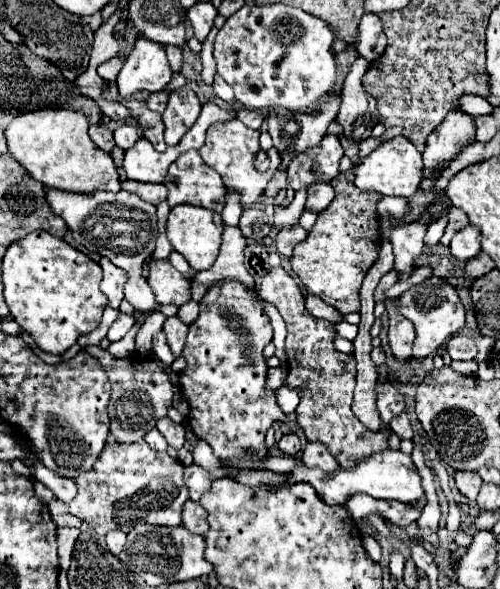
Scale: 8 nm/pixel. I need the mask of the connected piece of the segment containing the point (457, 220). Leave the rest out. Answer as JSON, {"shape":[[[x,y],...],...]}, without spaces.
{"shape":[[[453,207],[453,209],[449,211],[447,219],[449,219],[449,221],[447,221],[445,233],[443,233],[443,237],[441,237],[441,245],[443,245],[443,247],[449,247],[449,241],[453,239],[453,235],[455,235],[457,231],[461,231],[463,227],[469,225],[467,215],[465,215],[461,209],[457,209],[457,207]]]}

